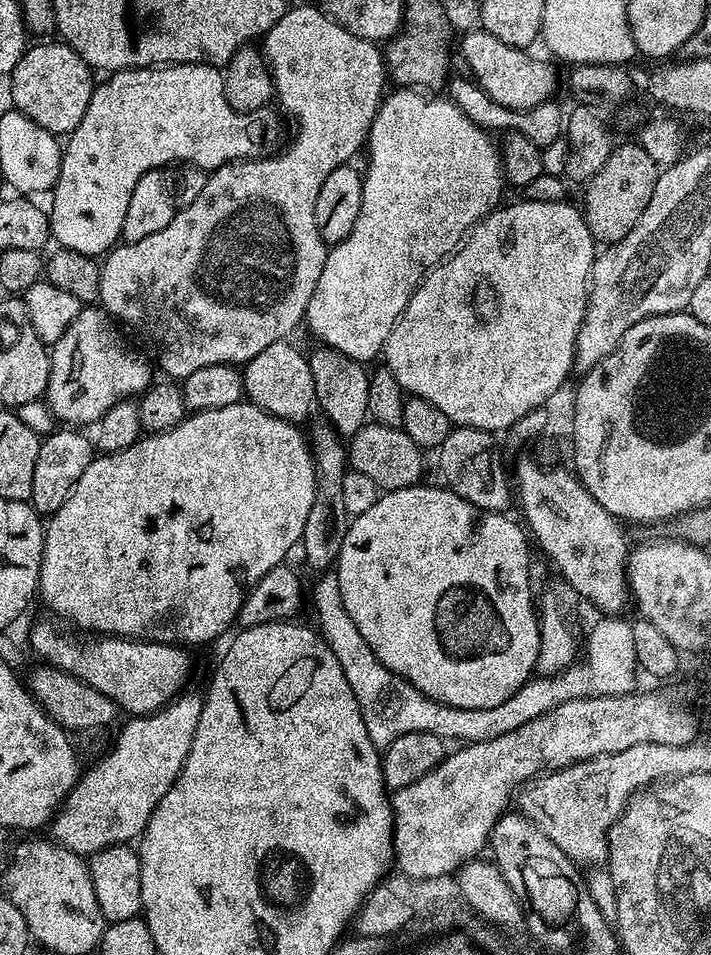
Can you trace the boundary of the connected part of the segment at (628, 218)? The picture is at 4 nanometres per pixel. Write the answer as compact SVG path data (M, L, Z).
M639 142L624 145L621 143L612 149L605 165L584 188L586 190L582 211L593 240L607 246L626 238L626 234L634 230L638 218L642 218L642 210L646 210L650 202L650 194L654 194L654 186L660 174L661 169L657 162Z

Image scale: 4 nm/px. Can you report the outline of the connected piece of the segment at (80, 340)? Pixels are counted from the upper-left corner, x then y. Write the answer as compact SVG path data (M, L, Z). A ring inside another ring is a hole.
M84 306L78 318L70 322L66 334L62 334L62 338L51 345L52 365L46 403L61 425L95 425L116 403L139 397L153 383L154 376L147 362L140 360L138 353L128 349L119 330L117 321L103 308Z

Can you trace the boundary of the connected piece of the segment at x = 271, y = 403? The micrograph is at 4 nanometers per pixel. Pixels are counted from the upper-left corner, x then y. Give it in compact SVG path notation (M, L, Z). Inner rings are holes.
M279 340L274 342L274 346L266 346L266 350L262 350L262 354L258 354L243 365L242 375L247 403L293 422L301 422L300 420L304 419L307 421L313 415L311 412L312 408L314 412L316 395L308 357L303 351L300 353L292 342Z

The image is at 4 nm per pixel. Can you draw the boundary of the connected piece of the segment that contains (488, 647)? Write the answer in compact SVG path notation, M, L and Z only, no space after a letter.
M447 486L424 487L400 488L396 492L385 491L365 512L360 512L357 516L355 513L351 517L346 538L340 547L340 555L334 561L338 586L342 590L342 602L346 602L346 614L350 614L350 622L358 626L358 634L366 638L366 646L374 650L378 662L382 662L386 670L410 682L422 694L437 700L439 704L466 710L482 710L490 706L499 706L525 682L533 679L540 650L538 608L534 603L534 596L532 600L532 560L528 557L529 537L519 523L516 525L511 520L511 515L476 509L473 504L466 502L466 498L462 498Z

